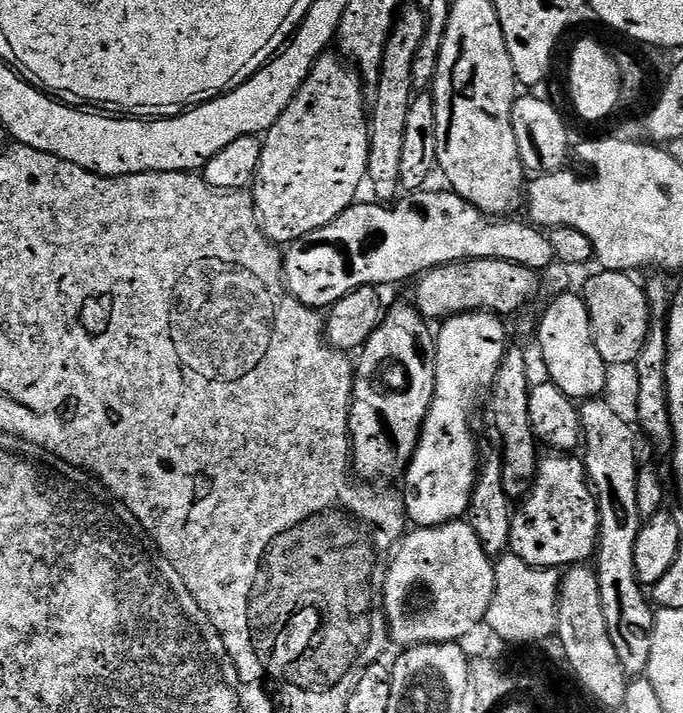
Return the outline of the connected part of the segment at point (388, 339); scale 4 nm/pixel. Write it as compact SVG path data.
M411 303L393 308L391 305L359 356L360 361L354 364L352 413L348 416L350 464L361 481L399 481L416 453L416 443L436 393L433 325Z

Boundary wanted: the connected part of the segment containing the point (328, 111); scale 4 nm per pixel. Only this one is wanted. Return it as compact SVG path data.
M322 55L313 68L307 69L296 97L263 137L264 149L251 194L260 226L273 244L291 246L314 230L334 222L334 218L357 203L359 196L356 195L360 187L365 187L370 162L370 108L366 100L364 104L364 91L366 85L359 72L349 67L339 55Z

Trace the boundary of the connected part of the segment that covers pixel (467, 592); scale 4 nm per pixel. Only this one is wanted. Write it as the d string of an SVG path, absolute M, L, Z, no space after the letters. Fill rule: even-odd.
M452 521L449 524L439 524L436 528L416 528L409 531L401 539L398 547L395 549L396 557L391 557L390 563L384 572L384 595L382 597L382 607L388 622L388 634L393 645L401 644L401 649L418 647L420 644L446 644L450 642L460 642L468 638L471 631L479 624L485 623L488 607L494 598L496 589L496 570L493 557L486 554L482 543L479 541L478 534L472 529L471 523L463 521Z

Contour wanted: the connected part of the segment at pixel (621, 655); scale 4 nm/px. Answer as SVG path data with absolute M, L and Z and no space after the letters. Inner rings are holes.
M604 398L585 400L578 408L582 459L600 511L600 538L594 557L594 571L600 578L606 630L610 634L610 642L614 642L614 650L618 650L618 662L622 662L625 676L640 678L648 671L656 612L646 595L645 585L636 577L634 566L634 546L642 527L636 493L637 433L634 428L632 433L631 426L606 401Z

